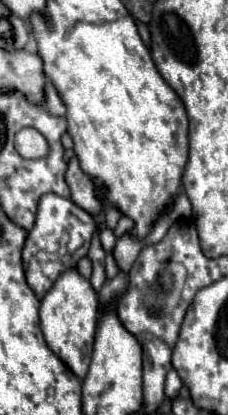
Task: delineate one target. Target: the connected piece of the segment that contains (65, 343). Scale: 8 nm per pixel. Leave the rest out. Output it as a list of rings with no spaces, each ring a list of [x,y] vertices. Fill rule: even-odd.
[[[74,267],[66,269],[42,297],[40,305],[40,327],[48,347],[70,367],[80,379],[86,377],[88,365],[92,359],[92,345],[98,321],[98,295],[92,289],[90,281],[84,279]]]

